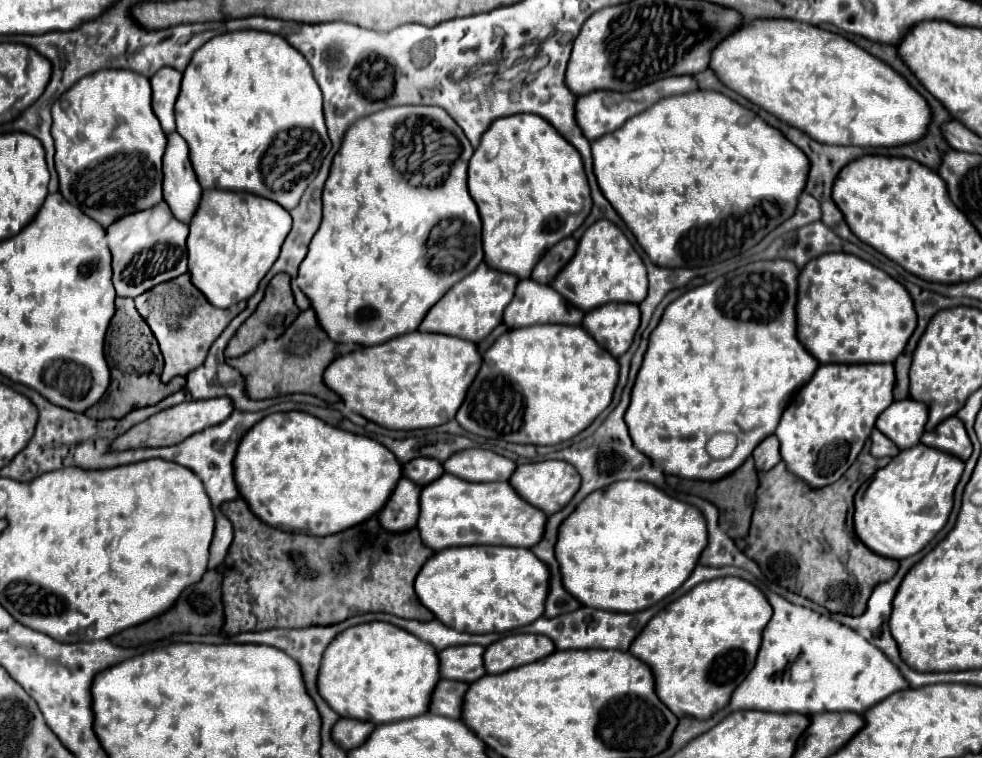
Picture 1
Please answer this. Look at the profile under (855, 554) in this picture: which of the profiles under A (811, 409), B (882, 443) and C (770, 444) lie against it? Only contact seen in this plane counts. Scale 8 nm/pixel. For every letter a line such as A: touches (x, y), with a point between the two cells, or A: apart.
A: touches (809, 483)
B: touches (877, 457)
C: touches (770, 468)

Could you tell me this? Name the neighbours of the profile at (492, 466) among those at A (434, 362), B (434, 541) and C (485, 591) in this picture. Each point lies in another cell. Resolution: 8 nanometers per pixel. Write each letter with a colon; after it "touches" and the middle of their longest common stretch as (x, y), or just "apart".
A: apart
B: touches (473, 481)
C: apart

